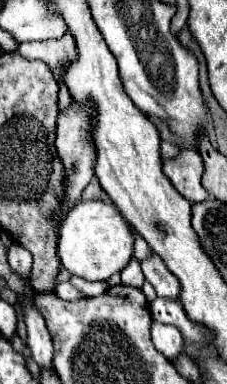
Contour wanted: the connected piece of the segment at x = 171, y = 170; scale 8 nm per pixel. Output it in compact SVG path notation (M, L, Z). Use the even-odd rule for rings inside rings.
M183 150L179 152L177 158L163 158L163 172L167 178L171 178L171 184L191 202L203 202L207 200L207 192L201 186L201 176L203 176L203 158L199 152L193 150Z

